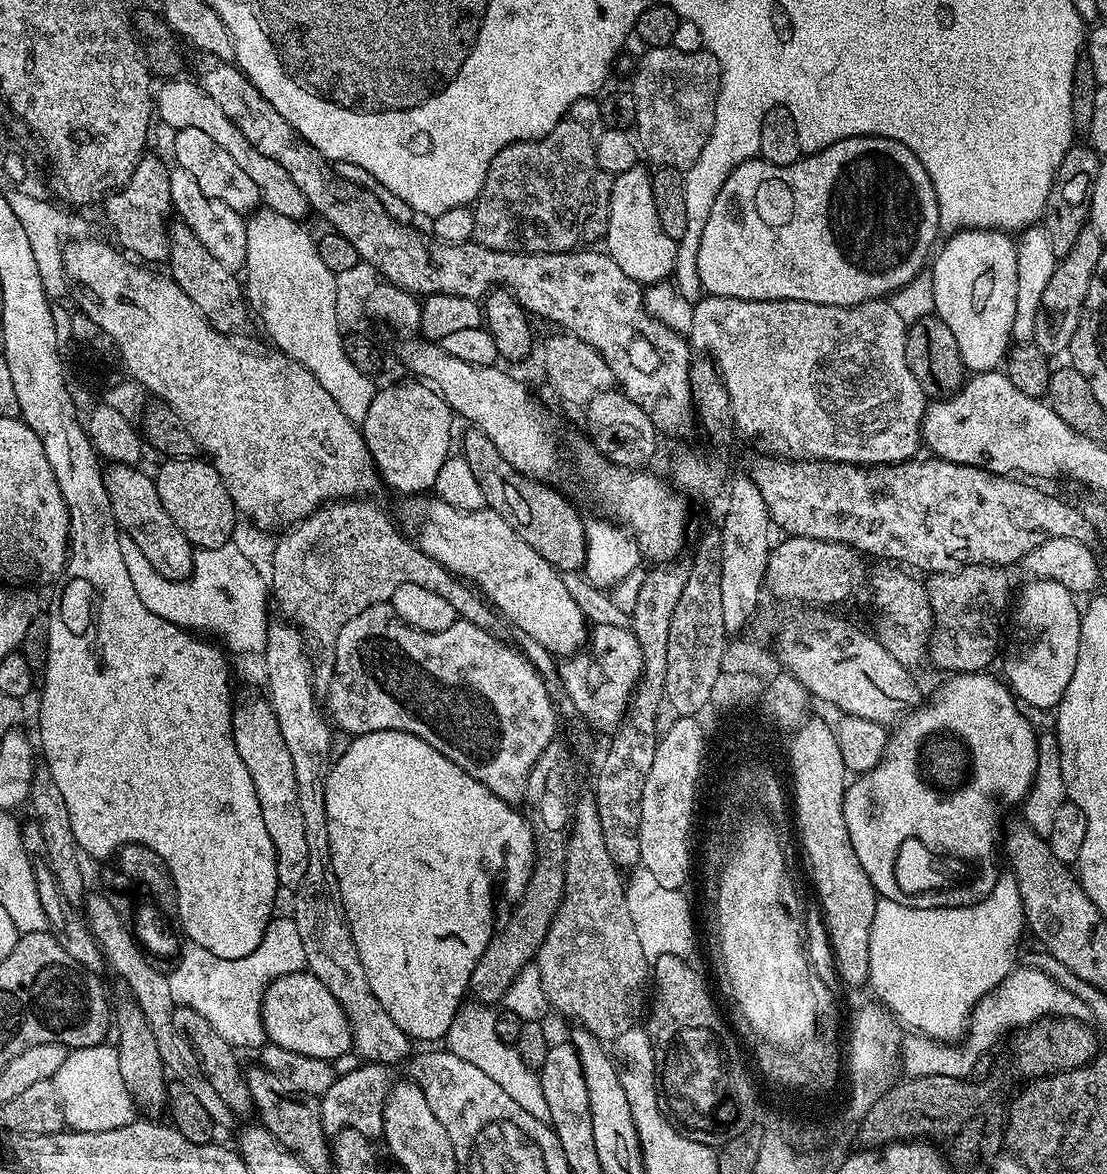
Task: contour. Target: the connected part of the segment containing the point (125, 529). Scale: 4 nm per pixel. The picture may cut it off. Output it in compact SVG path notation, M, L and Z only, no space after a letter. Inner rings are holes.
M109 463L103 469L104 485L106 494L110 498L112 517L116 519L117 529L131 543L136 544L142 554L146 554L146 562L150 562L150 566L154 566L154 570L158 570L158 574L162 574L168 580L186 580L192 572L194 545L186 538L186 534L182 534L182 530L178 530L178 526L174 526L174 518L170 518L170 514L166 514L166 506L162 506L162 498L158 498L155 479L149 473L147 476L142 469L143 467L131 464L114 463Z

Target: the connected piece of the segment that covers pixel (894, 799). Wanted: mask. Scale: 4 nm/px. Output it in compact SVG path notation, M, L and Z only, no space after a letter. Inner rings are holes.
M987 671L983 672L961 672L947 677L948 680L932 696L929 704L921 703L888 738L888 744L884 747L884 756L880 763L873 766L870 772L861 772L845 787L844 790L844 817L846 818L846 830L850 834L850 846L854 846L854 854L858 854L858 862L862 862L862 870L866 870L866 878L876 888L877 897L893 900L902 906L912 906L913 908L961 908L967 904L975 904L975 892L990 894L992 884L997 878L997 873L992 871L992 865L988 862L988 848L998 848L998 832L996 828L996 804L1016 804L1019 805L1028 791L1032 789L1032 783L1036 777L1036 767L1038 766L1038 732L1032 729L1032 724L1023 716L1021 705L1015 696L1012 695L1007 683L1003 679L988 676ZM904 836L920 836L928 840L928 844L936 844L948 848L948 852L960 852L960 856L976 856L980 864L984 864L984 880L976 884L976 888L968 888L968 892L958 890L952 891L952 896L939 896L936 900L912 900L910 896L896 892L892 885L892 856L896 853L896 844L904 840Z

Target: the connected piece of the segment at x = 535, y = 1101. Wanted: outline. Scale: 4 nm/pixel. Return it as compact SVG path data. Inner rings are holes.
M465 1003L460 1007L454 1022L450 1022L450 1030L446 1037L447 1051L478 1066L478 1070L485 1072L493 1082L498 1082L498 1086L502 1086L502 1090L506 1090L506 1094L510 1094L510 1098L514 1098L514 1102L522 1106L522 1110L534 1114L538 1122L550 1124L550 1105L542 1094L542 1082L537 1069L526 1066L526 1062L518 1058L518 1050L513 1045L502 1042L502 1038L498 1038L497 1013L489 1005L471 1003Z

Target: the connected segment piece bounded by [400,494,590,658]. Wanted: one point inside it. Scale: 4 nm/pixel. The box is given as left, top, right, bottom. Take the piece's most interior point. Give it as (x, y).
(481, 546)

